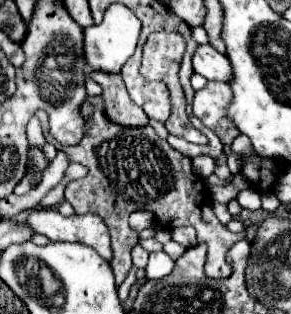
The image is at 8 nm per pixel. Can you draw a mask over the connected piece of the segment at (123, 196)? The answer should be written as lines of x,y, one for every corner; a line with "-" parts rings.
92,96
82,106
82,116
86,120
86,132
78,146
62,148
70,162
84,164
88,168
86,178
74,180
66,186
66,200
72,204
76,214
98,214
110,228
114,258
110,266
116,276
116,286
120,286
132,266
130,250
138,244
138,234
128,226
128,216
136,210
146,210
154,214
158,228
172,230
176,226
194,226
198,232
198,242
208,244
208,278
228,278
232,266
226,260
226,252
234,242
242,240
244,232
230,232
212,212
212,204
206,200
206,182
192,170
192,160
176,152
164,138
160,138
152,126
142,128
120,128
110,122
102,98

